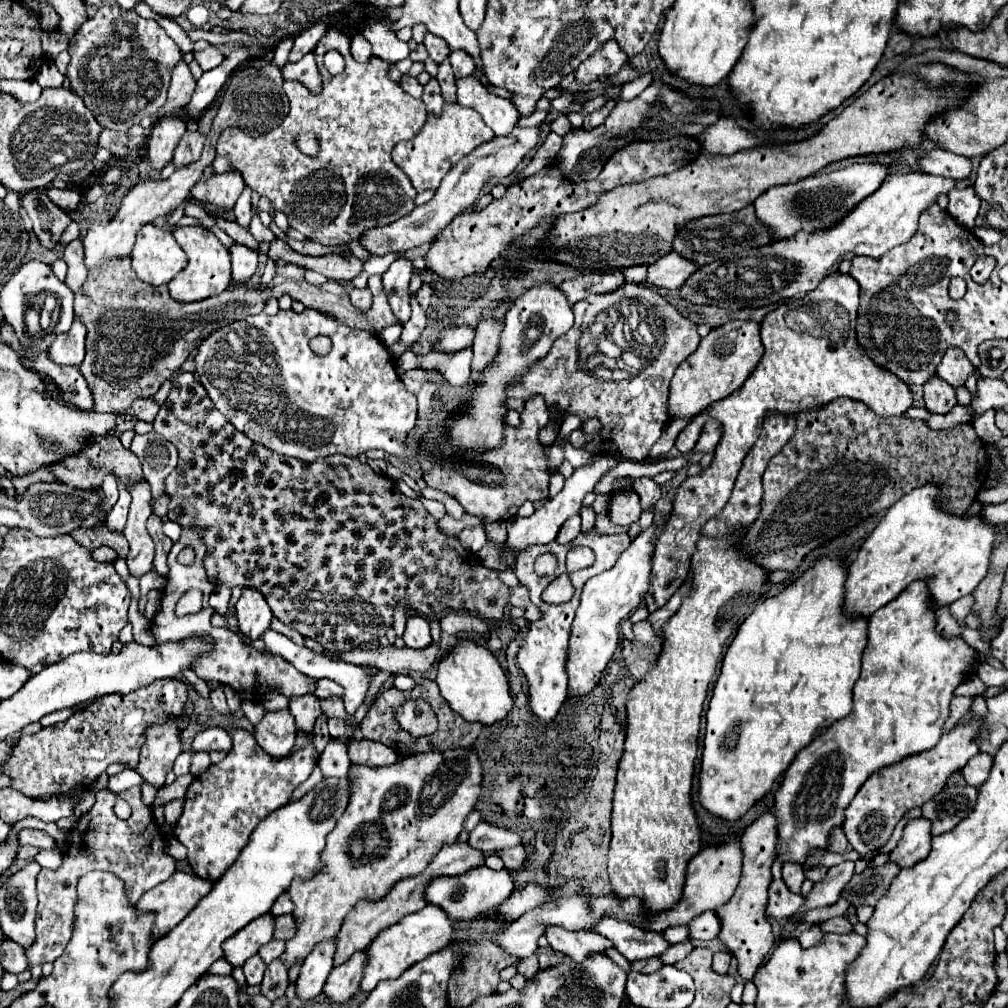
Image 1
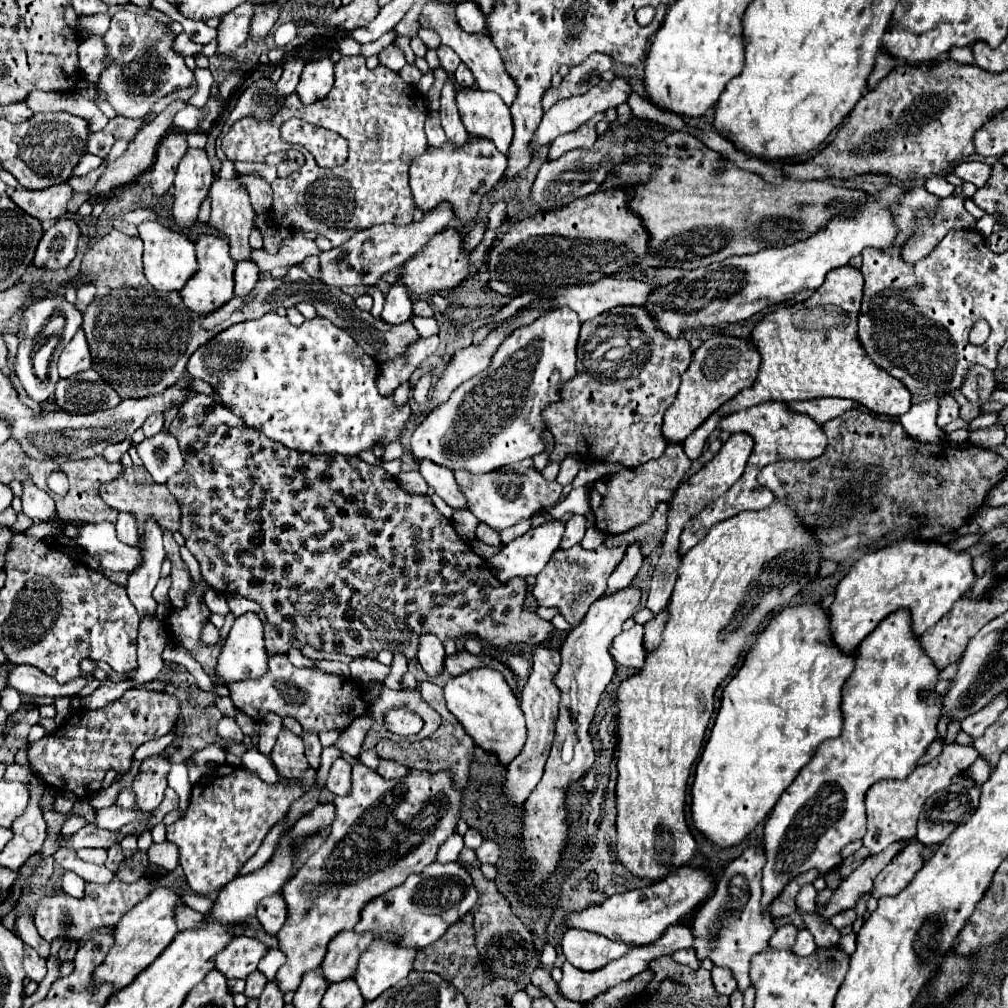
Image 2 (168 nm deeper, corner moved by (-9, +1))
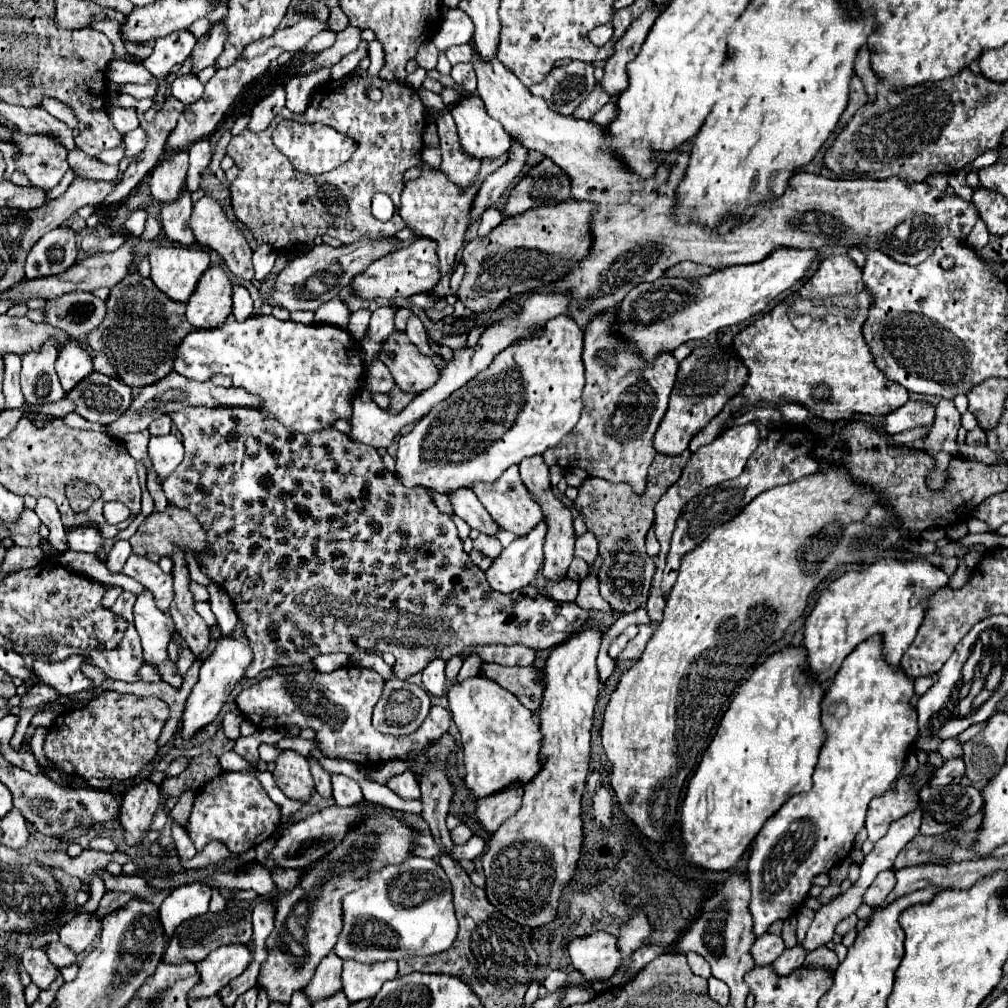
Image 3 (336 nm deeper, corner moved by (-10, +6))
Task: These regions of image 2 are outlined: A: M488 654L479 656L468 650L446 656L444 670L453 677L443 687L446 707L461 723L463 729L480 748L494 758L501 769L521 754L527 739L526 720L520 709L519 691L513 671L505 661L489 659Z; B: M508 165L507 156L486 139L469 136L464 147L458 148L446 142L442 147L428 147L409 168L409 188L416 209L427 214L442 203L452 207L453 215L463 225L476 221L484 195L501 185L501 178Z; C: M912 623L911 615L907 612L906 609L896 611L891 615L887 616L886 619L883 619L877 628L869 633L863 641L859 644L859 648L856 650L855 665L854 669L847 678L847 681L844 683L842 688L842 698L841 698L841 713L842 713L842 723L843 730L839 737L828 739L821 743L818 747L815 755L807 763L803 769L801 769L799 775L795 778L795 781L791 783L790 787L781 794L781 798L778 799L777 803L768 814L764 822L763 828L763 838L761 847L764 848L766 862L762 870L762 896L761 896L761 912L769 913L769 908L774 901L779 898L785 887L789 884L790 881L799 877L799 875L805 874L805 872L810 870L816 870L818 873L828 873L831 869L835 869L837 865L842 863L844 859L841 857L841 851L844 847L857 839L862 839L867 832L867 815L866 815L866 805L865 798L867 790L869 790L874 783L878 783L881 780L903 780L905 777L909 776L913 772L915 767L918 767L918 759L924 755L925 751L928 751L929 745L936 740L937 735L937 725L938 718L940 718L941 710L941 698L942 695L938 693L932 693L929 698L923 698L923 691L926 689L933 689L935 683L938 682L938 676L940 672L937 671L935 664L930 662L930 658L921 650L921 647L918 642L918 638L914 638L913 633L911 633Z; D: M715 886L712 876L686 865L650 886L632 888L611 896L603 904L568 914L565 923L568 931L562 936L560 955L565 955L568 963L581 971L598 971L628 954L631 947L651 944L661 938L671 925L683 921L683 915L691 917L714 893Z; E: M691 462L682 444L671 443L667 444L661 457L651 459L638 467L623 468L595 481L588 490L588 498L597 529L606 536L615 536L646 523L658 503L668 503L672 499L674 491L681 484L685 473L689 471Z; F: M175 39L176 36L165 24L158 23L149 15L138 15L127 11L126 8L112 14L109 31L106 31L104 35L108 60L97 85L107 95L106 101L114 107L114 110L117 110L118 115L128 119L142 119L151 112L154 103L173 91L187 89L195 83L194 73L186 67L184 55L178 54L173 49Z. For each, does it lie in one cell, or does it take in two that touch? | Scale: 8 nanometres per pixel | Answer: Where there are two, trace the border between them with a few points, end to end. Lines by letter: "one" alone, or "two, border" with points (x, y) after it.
A: two, border (453, 677), (478, 666), (490, 667), (500, 672), (508, 686), (517, 696)
B: one
C: one
D: two, border (568, 928), (574, 927), (597, 932), (612, 940), (625, 942), (630, 947)
E: one
F: one

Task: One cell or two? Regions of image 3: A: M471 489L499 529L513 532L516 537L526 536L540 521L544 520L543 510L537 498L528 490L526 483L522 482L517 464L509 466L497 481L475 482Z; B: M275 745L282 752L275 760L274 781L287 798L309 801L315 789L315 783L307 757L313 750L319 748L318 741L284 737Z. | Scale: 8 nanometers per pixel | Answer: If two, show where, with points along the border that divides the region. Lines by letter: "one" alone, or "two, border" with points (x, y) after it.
A: one
B: two, border (281, 750), (287, 748), (294, 749), (306, 757)

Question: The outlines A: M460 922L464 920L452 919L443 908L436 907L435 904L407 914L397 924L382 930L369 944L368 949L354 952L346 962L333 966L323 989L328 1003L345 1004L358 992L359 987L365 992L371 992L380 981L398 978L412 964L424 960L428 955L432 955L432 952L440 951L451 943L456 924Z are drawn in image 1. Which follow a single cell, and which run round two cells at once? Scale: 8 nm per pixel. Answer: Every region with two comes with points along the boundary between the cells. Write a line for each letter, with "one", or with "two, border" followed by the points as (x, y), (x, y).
A: two, border (367, 949), (367, 963), (360, 977), (360, 986)

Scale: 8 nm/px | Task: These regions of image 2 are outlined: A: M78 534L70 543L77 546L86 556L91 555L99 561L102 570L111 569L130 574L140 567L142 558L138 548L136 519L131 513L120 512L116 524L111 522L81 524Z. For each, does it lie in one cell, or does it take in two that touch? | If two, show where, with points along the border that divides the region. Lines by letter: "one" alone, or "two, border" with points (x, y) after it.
A: two, border (116, 524), (116, 536), (129, 545), (137, 546)

